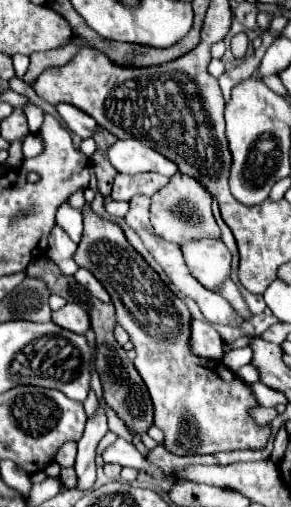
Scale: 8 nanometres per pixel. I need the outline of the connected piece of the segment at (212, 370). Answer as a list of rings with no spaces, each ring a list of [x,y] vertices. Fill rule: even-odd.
[[[87,206],[83,208],[83,222],[85,222],[85,230],[83,230],[83,238],[81,238],[81,242],[79,242],[79,248],[77,248],[77,254],[75,254],[75,260],[77,260],[77,264],[81,266],[81,268],[87,268],[103,286],[105,286],[105,290],[109,292],[109,296],[111,296],[111,302],[113,302],[113,306],[117,308],[117,324],[121,324],[127,332],[129,332],[129,336],[131,336],[131,342],[135,344],[135,352],[137,352],[137,358],[135,358],[135,368],[139,368],[139,374],[141,374],[141,378],[143,378],[143,382],[147,384],[147,388],[149,388],[149,394],[151,394],[151,400],[153,400],[153,406],[155,406],[155,426],[157,428],[161,428],[163,432],[165,432],[165,448],[169,450],[169,452],[173,452],[173,454],[181,454],[181,456],[189,456],[189,454],[215,454],[215,452],[223,452],[223,450],[237,450],[237,448],[263,448],[265,444],[267,444],[267,440],[269,440],[269,434],[271,434],[271,430],[269,430],[269,426],[257,426],[253,420],[251,420],[251,416],[249,416],[249,408],[253,408],[253,406],[257,406],[257,402],[255,402],[255,398],[253,398],[253,394],[249,392],[249,386],[237,376],[237,374],[233,374],[221,360],[207,360],[207,358],[199,358],[199,356],[195,356],[191,350],[189,350],[189,322],[191,322],[191,314],[189,314],[189,310],[187,310],[187,306],[163,284],[163,280],[159,278],[159,274],[129,246],[129,242],[125,240],[125,236],[123,236],[123,230],[117,226],[117,224],[113,224],[113,222],[107,222],[107,220],[103,220],[103,218],[99,218],[99,216],[95,216]]]

